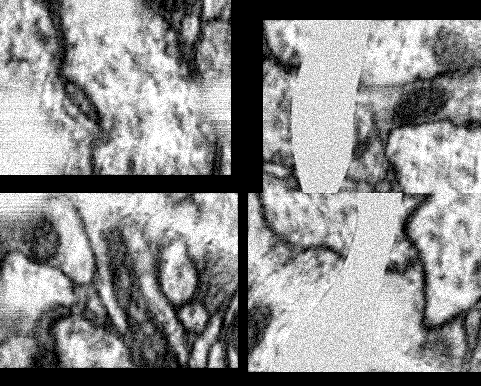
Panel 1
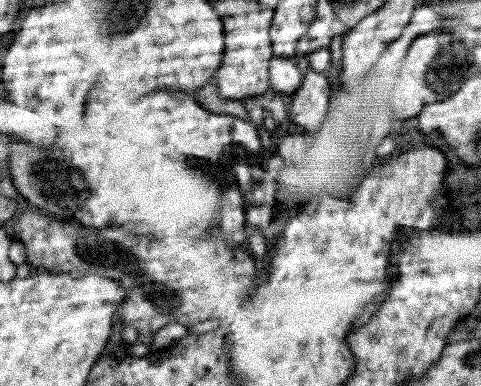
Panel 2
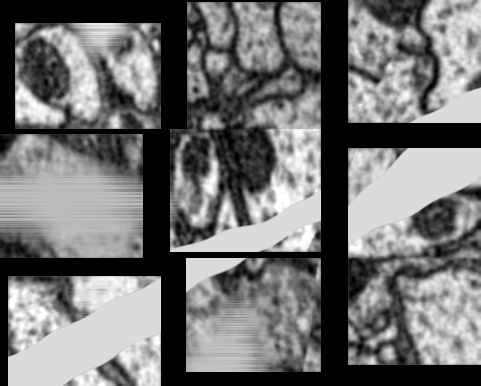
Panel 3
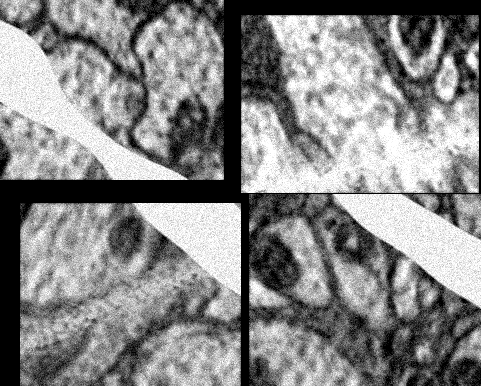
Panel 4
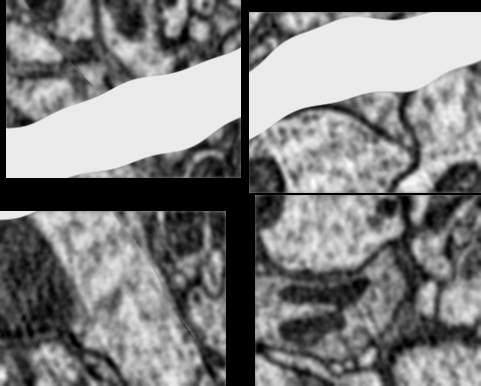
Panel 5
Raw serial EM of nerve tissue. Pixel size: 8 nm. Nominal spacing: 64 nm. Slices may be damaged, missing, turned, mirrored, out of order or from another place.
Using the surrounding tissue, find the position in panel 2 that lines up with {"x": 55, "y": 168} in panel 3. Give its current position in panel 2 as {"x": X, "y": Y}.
{"x": 409, "y": 174}

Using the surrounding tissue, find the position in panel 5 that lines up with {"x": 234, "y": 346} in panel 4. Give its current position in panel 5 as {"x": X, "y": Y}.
{"x": 468, "y": 356}

